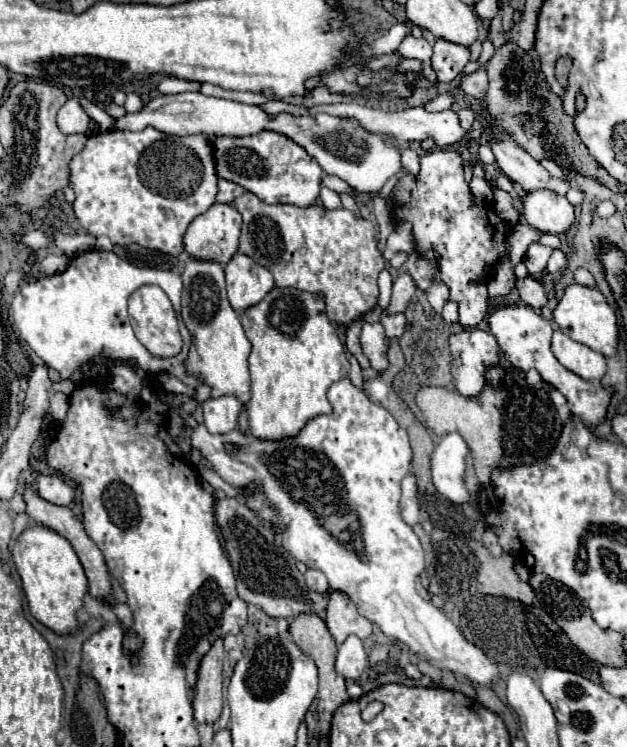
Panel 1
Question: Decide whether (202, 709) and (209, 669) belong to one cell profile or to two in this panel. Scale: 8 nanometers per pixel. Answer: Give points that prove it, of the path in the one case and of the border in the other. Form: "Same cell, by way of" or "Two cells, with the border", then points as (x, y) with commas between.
Same cell, by way of (202, 688)

